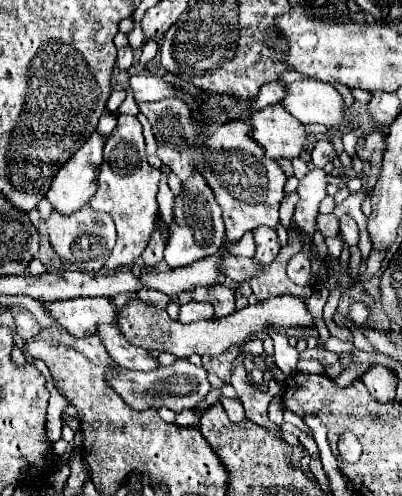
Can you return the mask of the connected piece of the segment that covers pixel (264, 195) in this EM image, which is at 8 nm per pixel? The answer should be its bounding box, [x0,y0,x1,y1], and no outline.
[139,97,285,241]

